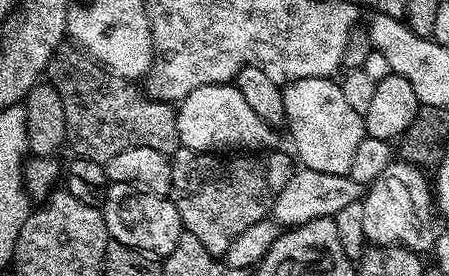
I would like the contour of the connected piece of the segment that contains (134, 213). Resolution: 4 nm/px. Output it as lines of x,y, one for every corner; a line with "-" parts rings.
111,184
101,211
108,237
114,243
146,252
155,258
168,256
185,230
177,214
177,206
170,198
145,192
136,184

